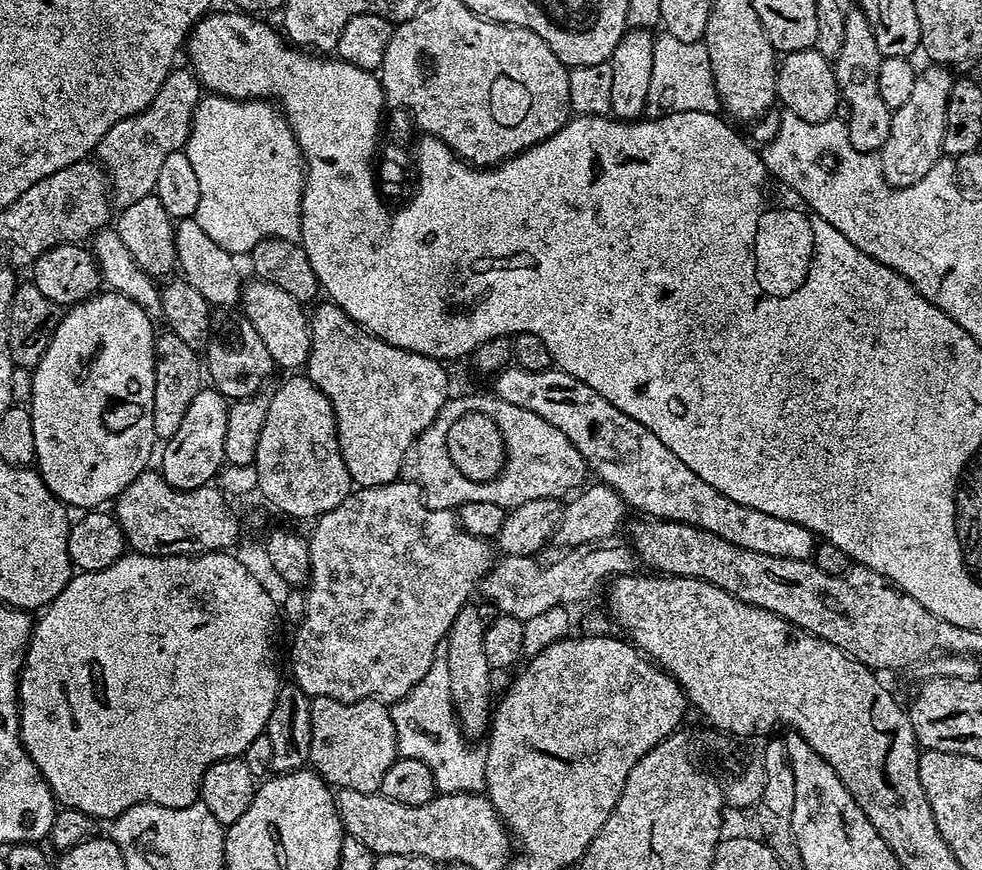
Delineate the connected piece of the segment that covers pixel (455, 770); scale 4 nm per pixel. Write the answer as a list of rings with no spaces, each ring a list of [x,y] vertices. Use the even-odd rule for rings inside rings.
[[[438,654],[426,670],[426,678],[410,690],[400,700],[391,705],[392,721],[396,731],[396,747],[400,756],[418,758],[426,762],[434,774],[437,793],[485,791],[486,752],[483,747],[475,748],[475,743],[460,731],[456,720],[454,702],[450,694],[450,666],[448,657]]]

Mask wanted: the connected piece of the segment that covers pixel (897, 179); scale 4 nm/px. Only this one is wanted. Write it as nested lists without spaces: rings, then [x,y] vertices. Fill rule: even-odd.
[[[930,64],[927,67],[917,75],[910,99],[893,111],[891,135],[878,153],[884,180],[894,188],[905,188],[918,182],[923,176],[930,174],[933,166],[942,160],[946,106],[949,104],[954,76],[943,65]]]

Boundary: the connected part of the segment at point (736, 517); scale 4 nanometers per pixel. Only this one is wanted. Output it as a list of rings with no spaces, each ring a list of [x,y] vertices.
[[[509,366],[495,373],[494,380],[496,380],[494,395],[497,396],[499,400],[502,402],[510,402],[510,406],[522,406],[522,410],[530,410],[534,414],[546,418],[546,422],[550,422],[550,426],[558,426],[558,430],[562,430],[562,434],[566,434],[566,438],[570,438],[570,442],[578,450],[578,454],[582,454],[582,458],[588,464],[589,473],[591,473],[599,483],[614,489],[614,491],[624,499],[624,503],[629,509],[637,508],[637,510],[640,511],[637,513],[643,514],[648,518],[676,520],[680,524],[693,524],[694,527],[706,530],[710,534],[718,534],[718,538],[726,538],[726,542],[734,542],[734,546],[742,546],[746,550],[754,550],[758,554],[770,554],[770,558],[806,560],[813,555],[814,534],[806,526],[798,526],[798,522],[786,522],[786,518],[774,518],[774,514],[762,514],[762,510],[754,510],[750,506],[742,506],[738,502],[734,502],[734,498],[726,498],[726,494],[714,490],[714,486],[710,486],[710,482],[702,482],[702,478],[698,478],[698,474],[694,474],[694,470],[690,470],[690,466],[686,466],[686,462],[682,462],[682,458],[678,458],[678,454],[674,454],[674,450],[662,446],[662,442],[659,438],[653,434],[649,428],[642,426],[642,422],[630,418],[630,414],[622,414],[622,410],[618,410],[618,406],[606,402],[606,398],[602,398],[602,394],[598,394],[598,390],[590,390],[590,386],[586,386],[586,382],[576,380],[573,376],[560,371],[560,369],[555,366],[549,368],[547,372],[543,372],[542,370],[522,370],[515,366]]]

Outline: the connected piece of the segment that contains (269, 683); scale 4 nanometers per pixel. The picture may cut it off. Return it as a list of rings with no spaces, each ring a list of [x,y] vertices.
[[[129,551],[127,554],[118,558],[106,570],[97,572],[76,572],[67,586],[54,598],[51,604],[47,605],[39,613],[32,630],[32,640],[28,644],[28,652],[24,656],[24,663],[20,669],[20,682],[18,685],[18,699],[20,702],[20,740],[24,744],[24,749],[30,754],[30,758],[36,763],[36,768],[43,776],[44,781],[50,786],[53,796],[56,798],[57,805],[82,810],[87,816],[97,818],[115,818],[122,814],[122,810],[130,810],[130,806],[135,804],[157,804],[158,806],[170,806],[171,808],[185,808],[197,803],[200,799],[200,783],[206,774],[206,770],[214,762],[225,760],[231,756],[243,757],[246,746],[254,742],[254,738],[265,735],[270,718],[270,710],[274,710],[276,701],[276,691],[280,689],[282,677],[276,673],[276,652],[272,649],[272,635],[276,632],[276,616],[278,620],[278,604],[272,601],[270,593],[264,589],[264,584],[239,560],[236,556],[231,556],[231,551],[222,552],[202,552],[199,554],[189,554],[186,556],[144,556],[140,552]]]

